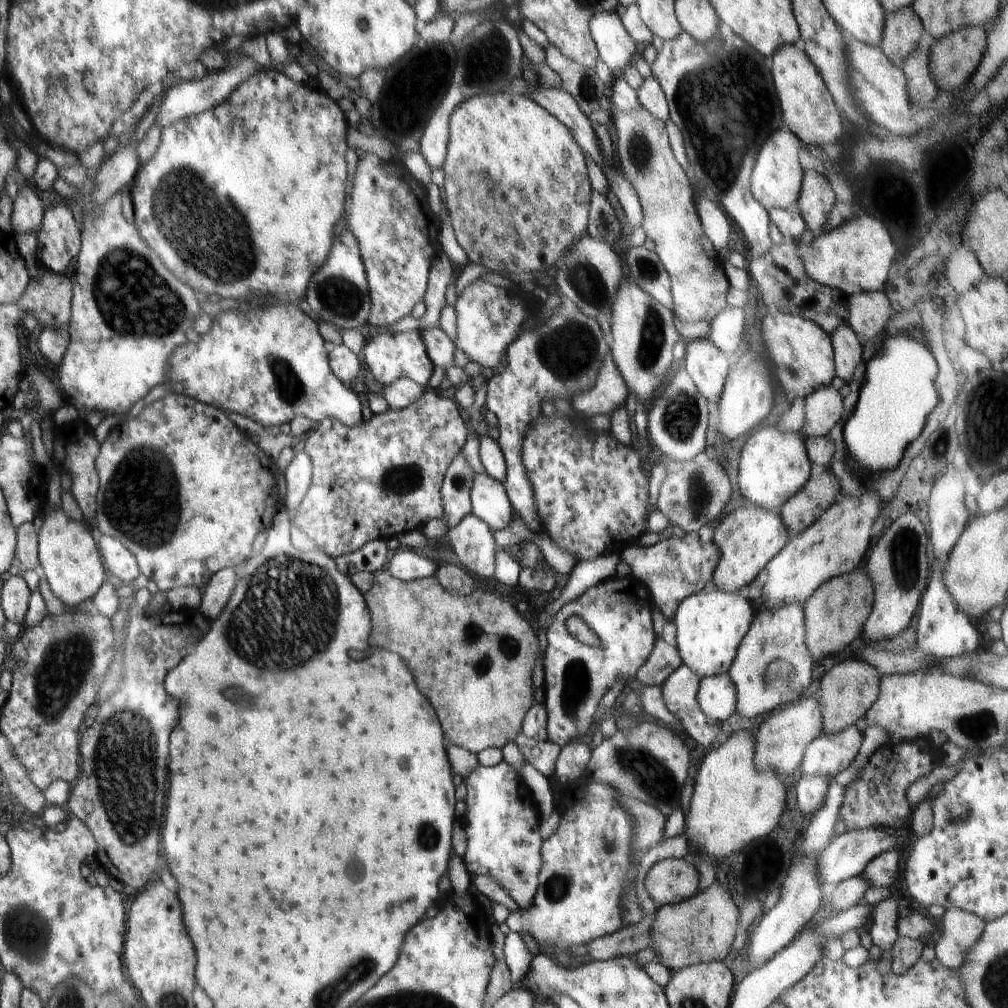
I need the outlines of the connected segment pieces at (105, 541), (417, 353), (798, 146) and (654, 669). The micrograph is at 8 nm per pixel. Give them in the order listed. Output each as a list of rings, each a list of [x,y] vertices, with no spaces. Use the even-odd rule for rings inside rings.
[[[102,535],[100,552],[103,553],[104,564],[107,565],[111,577],[119,578],[127,584],[134,584],[138,576],[136,557],[119,540]]]
[[[387,330],[377,333],[371,338],[370,342],[365,344],[363,350],[364,360],[369,366],[369,372],[372,372],[372,376],[383,385],[391,383],[394,379],[406,377],[424,387],[428,384],[432,370],[434,370],[434,364],[426,354],[427,350],[422,344],[418,330],[399,333]]]
[[[778,129],[772,133],[758,151],[750,177],[750,188],[754,198],[767,210],[795,208],[805,172],[800,167],[799,156],[803,153],[802,142],[792,131]]]
[[[657,638],[650,656],[637,672],[637,680],[645,685],[661,687],[669,674],[682,664],[677,648],[666,643],[663,638]]]

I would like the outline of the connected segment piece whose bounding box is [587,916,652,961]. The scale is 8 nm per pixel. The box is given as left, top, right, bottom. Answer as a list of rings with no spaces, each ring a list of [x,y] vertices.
[[[652,916],[638,924],[620,928],[608,936],[593,940],[588,945],[588,956],[593,961],[614,960],[619,956],[630,957],[635,952],[649,946]]]

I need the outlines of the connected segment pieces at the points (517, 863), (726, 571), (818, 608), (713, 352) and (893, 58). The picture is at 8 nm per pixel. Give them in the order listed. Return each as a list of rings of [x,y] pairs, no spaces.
[[[506,761],[499,762],[496,766],[485,767],[478,765],[464,780],[466,786],[465,804],[466,811],[459,819],[464,832],[466,832],[466,851],[463,856],[466,868],[470,875],[484,874],[498,882],[500,888],[518,904],[520,909],[525,909],[532,904],[538,886],[538,873],[543,862],[540,854],[542,836],[540,836],[540,820],[534,811],[534,798],[528,785],[521,775]]]
[[[745,506],[734,510],[714,526],[713,543],[719,548],[720,560],[716,565],[711,586],[727,593],[742,594],[747,586],[762,572],[776,552],[784,548],[789,538],[779,515],[763,508]]]
[[[856,568],[854,572],[828,582],[806,600],[803,604],[805,618],[804,642],[814,660],[822,660],[826,656],[840,654],[846,646],[850,646],[862,632],[862,624],[866,622],[872,602],[874,602],[872,584],[864,570]]]
[[[692,339],[686,342],[682,363],[698,392],[717,406],[728,376],[730,358],[710,339]]]
[[[911,7],[899,13],[885,13],[879,47],[893,65],[902,69],[905,60],[919,48],[922,34],[923,22]]]

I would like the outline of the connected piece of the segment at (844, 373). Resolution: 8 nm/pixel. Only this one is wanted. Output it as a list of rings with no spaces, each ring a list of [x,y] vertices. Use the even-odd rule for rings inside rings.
[[[848,325],[836,328],[830,338],[834,351],[835,374],[844,382],[850,383],[862,356],[859,337]]]

